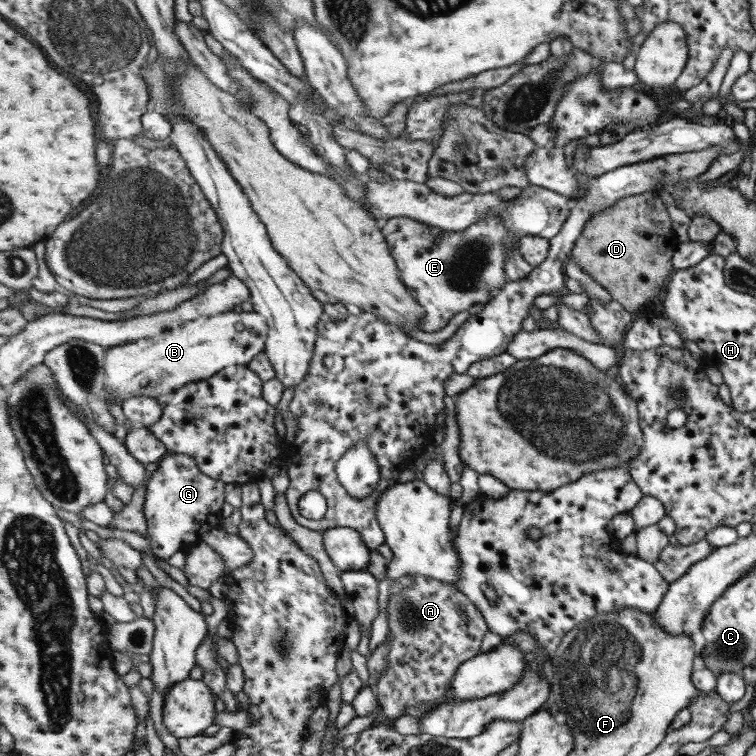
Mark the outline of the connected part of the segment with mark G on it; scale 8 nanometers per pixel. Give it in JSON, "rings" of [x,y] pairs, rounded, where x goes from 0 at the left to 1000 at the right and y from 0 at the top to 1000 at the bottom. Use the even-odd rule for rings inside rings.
{"rings":[[[221,601],[198,630],[194,646],[190,679],[197,689],[194,712],[205,738],[224,741],[229,733],[262,720],[275,704],[294,698],[299,639],[269,627],[255,603]]]}

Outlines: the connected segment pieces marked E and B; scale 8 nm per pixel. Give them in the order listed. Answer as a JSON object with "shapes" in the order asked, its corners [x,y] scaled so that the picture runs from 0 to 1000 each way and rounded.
{"shapes":[[[[657,282],[636,287],[612,307],[590,306],[541,287],[515,290],[507,295],[505,306],[526,348],[533,373],[563,410],[562,421],[557,421],[562,439],[586,437],[602,415],[620,410],[628,402],[643,403],[659,385],[668,382],[673,372],[668,361],[668,320],[677,311],[684,323],[690,316],[665,298]]],[[[311,411],[287,418],[269,418],[245,431],[231,431],[205,447],[192,447],[179,455],[147,458],[140,470],[140,521],[143,532],[151,528],[160,536],[173,526],[197,524],[202,528],[250,511],[253,505],[269,505],[295,489],[328,483],[352,464],[357,433],[348,415]]]]}

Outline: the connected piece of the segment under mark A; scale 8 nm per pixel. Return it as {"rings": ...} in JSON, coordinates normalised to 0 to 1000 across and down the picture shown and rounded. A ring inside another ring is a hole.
{"rings":[[[557,761],[549,762],[546,774],[536,772],[533,782],[516,787],[511,803],[515,831],[512,847],[517,849],[512,866],[515,880],[495,911],[500,927],[507,934],[507,948],[503,952],[522,958],[525,951],[537,944],[538,935],[565,938],[591,926],[595,906],[601,905],[607,882],[636,864],[634,857],[639,852],[639,844],[649,832],[639,815],[639,808],[634,807],[634,803],[607,778]]]}

